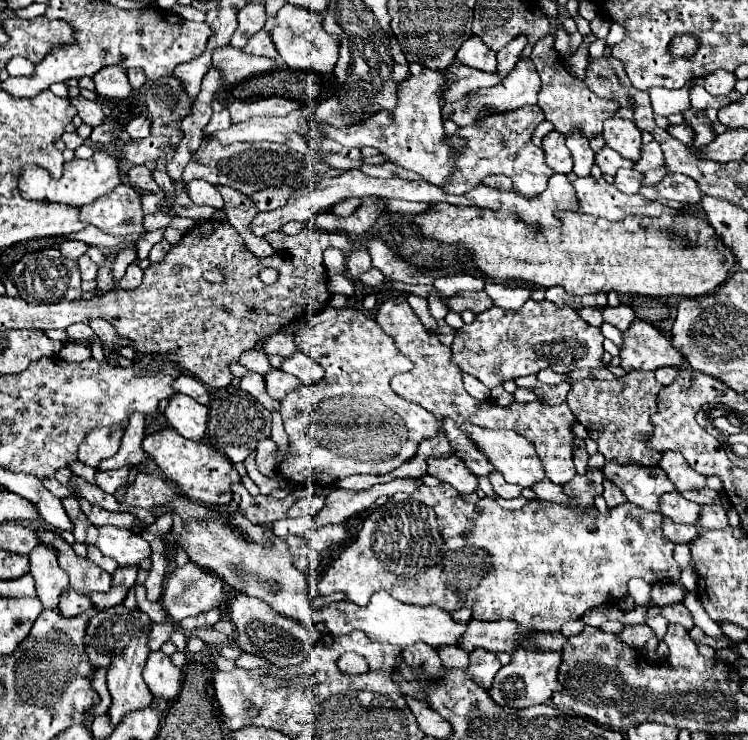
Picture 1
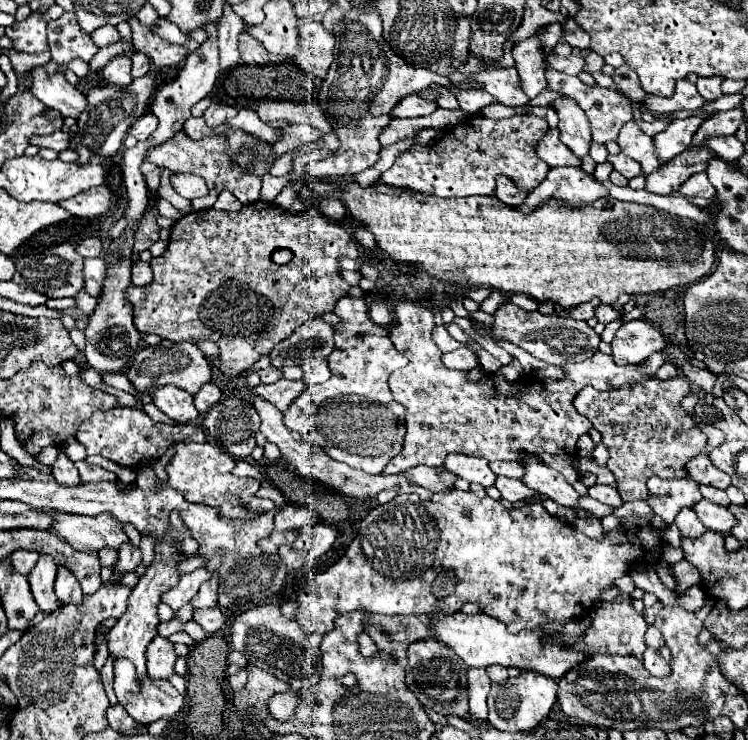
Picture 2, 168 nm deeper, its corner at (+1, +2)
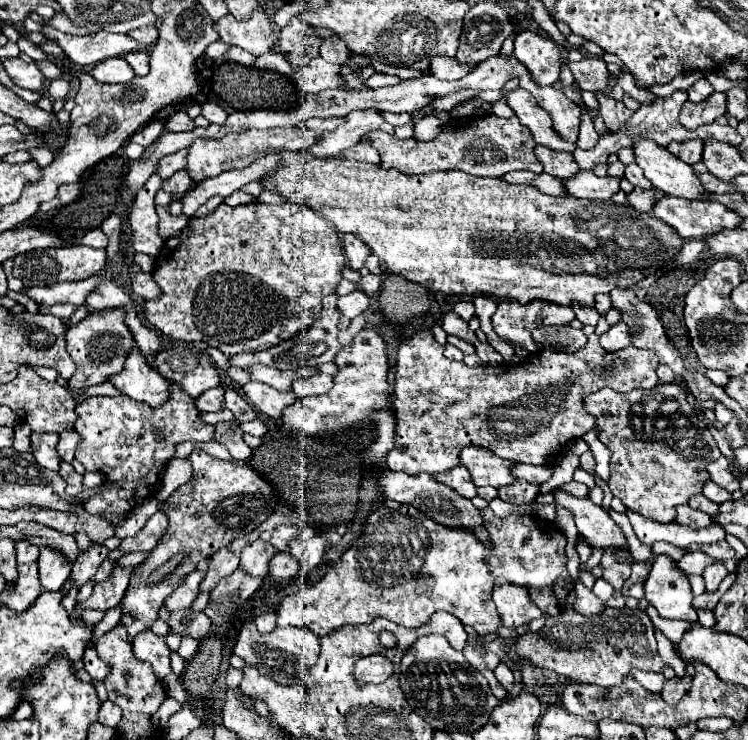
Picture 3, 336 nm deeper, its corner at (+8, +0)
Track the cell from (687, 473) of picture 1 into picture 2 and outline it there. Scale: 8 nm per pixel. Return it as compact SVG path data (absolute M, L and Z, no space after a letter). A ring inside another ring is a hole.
M697 456L689 462L689 478L697 480L697 484L707 484L719 490L727 490L731 484L731 478L715 468L709 456Z

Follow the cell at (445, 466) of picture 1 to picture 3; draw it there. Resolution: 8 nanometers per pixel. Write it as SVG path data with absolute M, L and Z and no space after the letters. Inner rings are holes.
M468 446L460 454L460 466L470 472L470 478L476 486L500 488L508 482L514 482L514 478L510 476L512 464L514 462L506 462L490 450L482 450L478 446Z

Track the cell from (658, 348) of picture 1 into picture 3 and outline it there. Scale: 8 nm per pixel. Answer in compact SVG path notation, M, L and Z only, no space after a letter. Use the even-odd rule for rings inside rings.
M618 322L604 336L600 336L600 344L610 354L616 354L618 350L630 346L632 344L632 334L630 334L630 328L626 326L626 322Z

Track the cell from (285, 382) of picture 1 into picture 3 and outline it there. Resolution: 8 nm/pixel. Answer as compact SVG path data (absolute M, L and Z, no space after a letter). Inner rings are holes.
M248 382L244 388L244 394L248 398L248 402L262 414L270 416L270 418L280 418L282 410L286 406L290 406L296 400L296 394L290 392L278 392L272 386L266 386L262 382Z

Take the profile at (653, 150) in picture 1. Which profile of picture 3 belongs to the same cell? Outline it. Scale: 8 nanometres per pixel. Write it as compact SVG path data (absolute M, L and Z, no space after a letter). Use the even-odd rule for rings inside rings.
M714 92L706 102L686 102L680 110L680 124L686 130L694 130L702 124L712 124L718 116L726 112L726 94L724 92Z

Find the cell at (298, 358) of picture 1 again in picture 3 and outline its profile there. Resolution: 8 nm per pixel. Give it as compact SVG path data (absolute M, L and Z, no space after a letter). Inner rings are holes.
M314 374L314 376L300 378L300 380L294 382L294 392L300 400L306 398L306 396L324 394L330 388L332 388L332 376L328 376L328 374Z

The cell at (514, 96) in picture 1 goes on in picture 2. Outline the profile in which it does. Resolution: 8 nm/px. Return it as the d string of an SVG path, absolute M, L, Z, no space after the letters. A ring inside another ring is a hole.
M531 36L523 42L517 42L515 48L515 62L521 76L521 88L525 88L525 94L535 98L541 90L547 88L545 78L545 54L543 44L537 36Z

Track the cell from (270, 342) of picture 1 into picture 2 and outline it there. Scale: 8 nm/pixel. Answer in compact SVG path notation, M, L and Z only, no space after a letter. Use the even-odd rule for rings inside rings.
M319 316L301 324L289 340L281 340L273 348L271 366L295 366L301 364L305 358L327 358L335 348L333 342L333 326Z

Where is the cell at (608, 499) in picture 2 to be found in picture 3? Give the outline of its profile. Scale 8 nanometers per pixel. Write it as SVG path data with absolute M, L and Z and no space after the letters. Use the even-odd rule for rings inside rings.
M568 482L562 488L568 490L572 496L580 496L580 498L588 498L588 494L590 494L590 488L586 484L578 484L578 482Z

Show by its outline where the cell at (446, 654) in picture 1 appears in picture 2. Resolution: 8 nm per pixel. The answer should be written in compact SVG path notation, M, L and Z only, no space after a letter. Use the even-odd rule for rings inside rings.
M469 668L469 696L471 696L471 708L479 708L481 720L487 716L487 704L485 698L489 694L491 680L487 676L485 668Z

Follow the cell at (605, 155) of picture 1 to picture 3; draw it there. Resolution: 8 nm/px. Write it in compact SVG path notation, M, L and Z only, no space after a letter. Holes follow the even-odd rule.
M628 164L628 166L626 166L624 178L626 178L630 184L640 186L640 188L650 188L650 186L652 186L650 180L646 180L646 178L642 178L642 176L644 176L644 174L642 174L642 168L640 168L638 164Z

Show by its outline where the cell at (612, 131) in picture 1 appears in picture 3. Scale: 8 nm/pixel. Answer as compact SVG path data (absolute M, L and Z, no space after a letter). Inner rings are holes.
M632 138L632 140L634 140L632 150L636 164L644 170L644 176L656 188L664 190L668 196L680 196L680 198L696 198L704 192L700 180L694 176L692 168L686 162L674 158L674 154L670 154L656 142L644 138Z

